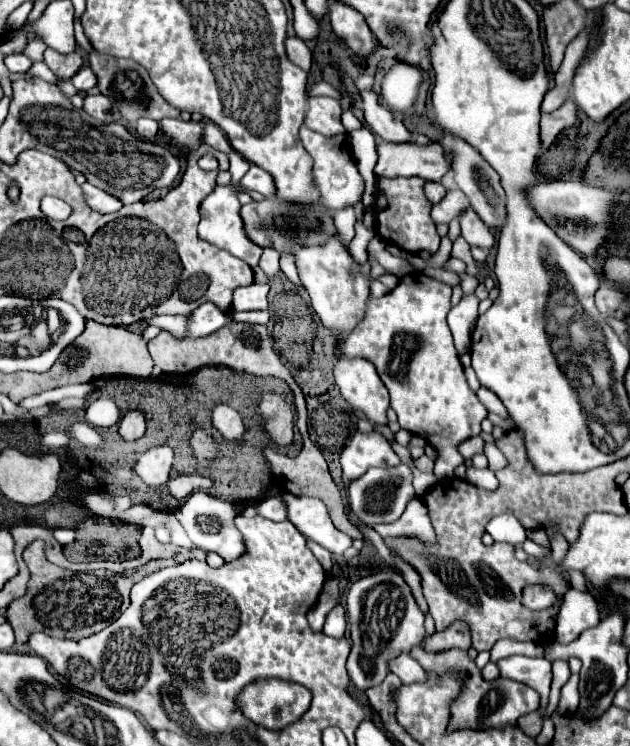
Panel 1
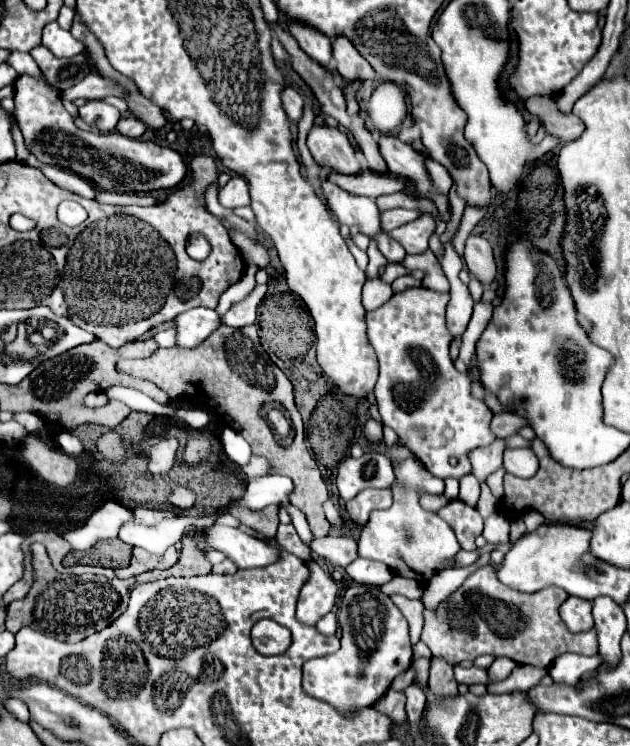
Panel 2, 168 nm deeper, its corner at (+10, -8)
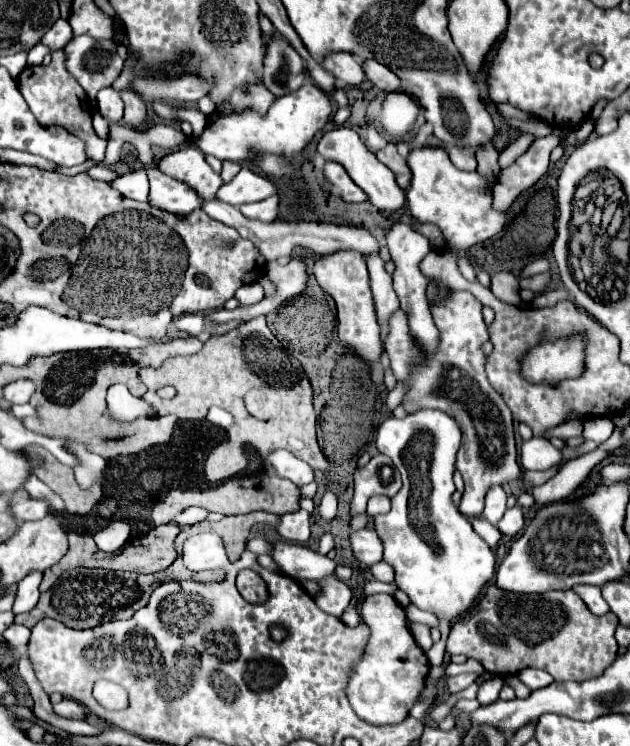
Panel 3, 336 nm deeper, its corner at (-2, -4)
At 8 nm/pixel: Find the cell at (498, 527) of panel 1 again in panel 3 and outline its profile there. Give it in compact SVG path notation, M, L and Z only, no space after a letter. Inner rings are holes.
M518 506L510 508L498 524L498 530L506 536L516 536L518 532L522 532L522 528L524 528L524 516L522 516L522 510Z

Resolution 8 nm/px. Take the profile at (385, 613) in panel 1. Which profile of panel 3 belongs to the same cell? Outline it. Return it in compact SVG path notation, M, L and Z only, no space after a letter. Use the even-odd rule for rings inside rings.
M372 594L362 604L362 620L370 628L370 642L364 652L364 660L352 668L352 680L348 684L348 700L354 712L370 724L398 724L412 706L420 700L424 680L430 672L426 654L414 642L406 628L406 616L402 606L390 594Z

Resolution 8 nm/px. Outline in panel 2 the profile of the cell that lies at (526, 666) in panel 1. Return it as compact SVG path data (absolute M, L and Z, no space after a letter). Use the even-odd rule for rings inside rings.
M456 666L454 668L454 674L456 674L456 680L458 684L474 684L474 682L480 682L480 684L490 684L490 676L488 676L488 668L478 668L478 666L472 666L472 668L462 668L462 666Z

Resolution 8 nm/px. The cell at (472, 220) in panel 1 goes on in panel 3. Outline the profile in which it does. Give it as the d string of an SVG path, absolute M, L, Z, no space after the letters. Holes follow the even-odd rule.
M496 272L492 274L492 292L498 300L512 304L512 306L522 306L520 300L520 286L518 286L518 278L510 272Z

